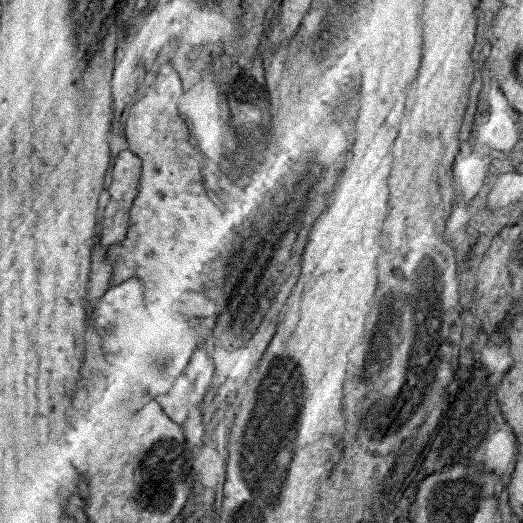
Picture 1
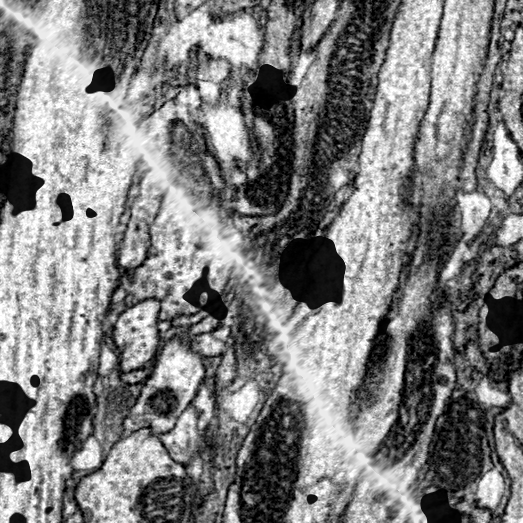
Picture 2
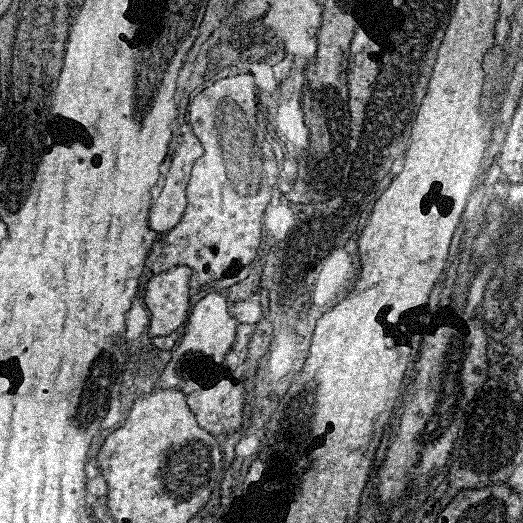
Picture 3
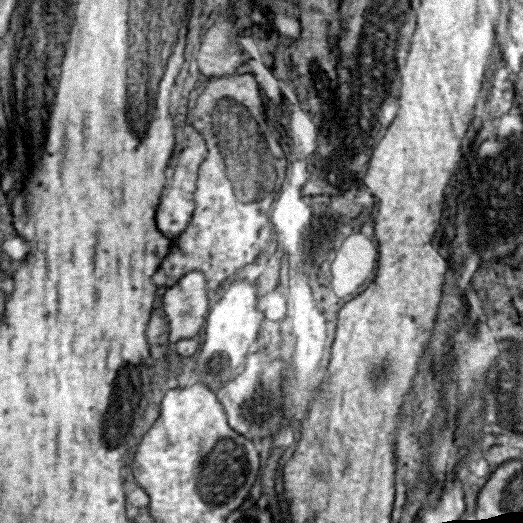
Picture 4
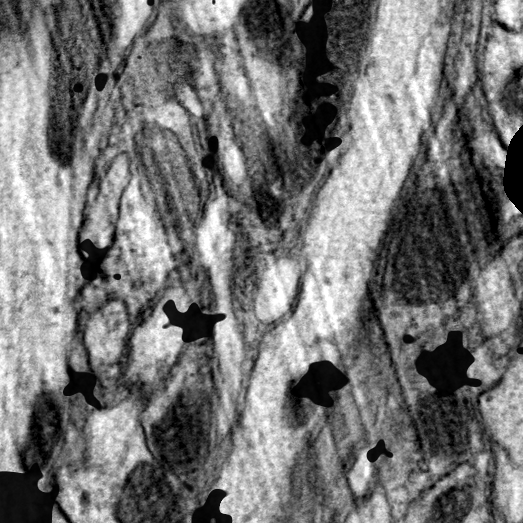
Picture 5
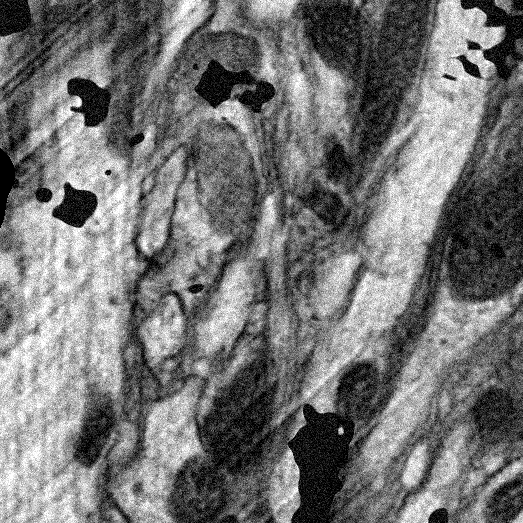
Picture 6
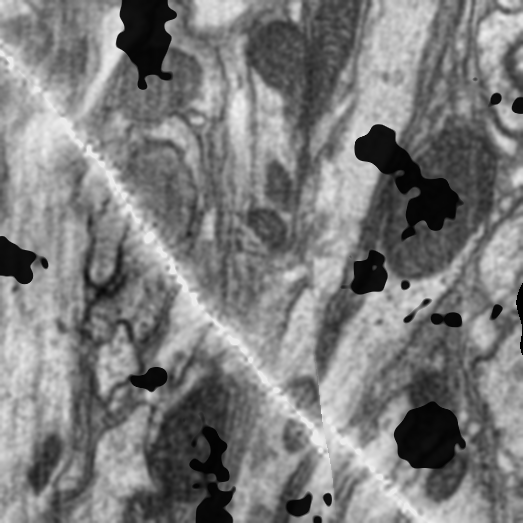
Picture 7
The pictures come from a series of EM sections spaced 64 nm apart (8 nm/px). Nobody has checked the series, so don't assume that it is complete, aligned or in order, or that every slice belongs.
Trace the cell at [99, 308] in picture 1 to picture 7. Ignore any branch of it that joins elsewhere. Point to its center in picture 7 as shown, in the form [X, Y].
[117, 363]

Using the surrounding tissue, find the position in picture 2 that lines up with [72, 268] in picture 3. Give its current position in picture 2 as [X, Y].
[41, 311]

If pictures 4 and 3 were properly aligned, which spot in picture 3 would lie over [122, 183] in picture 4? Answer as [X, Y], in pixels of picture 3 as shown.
[116, 176]

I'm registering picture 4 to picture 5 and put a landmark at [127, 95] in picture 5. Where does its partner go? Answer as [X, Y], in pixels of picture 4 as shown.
[204, 73]

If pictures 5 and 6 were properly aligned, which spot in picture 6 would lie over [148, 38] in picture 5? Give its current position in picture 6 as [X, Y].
[206, 31]

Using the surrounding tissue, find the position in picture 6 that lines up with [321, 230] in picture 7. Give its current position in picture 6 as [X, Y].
[386, 250]

